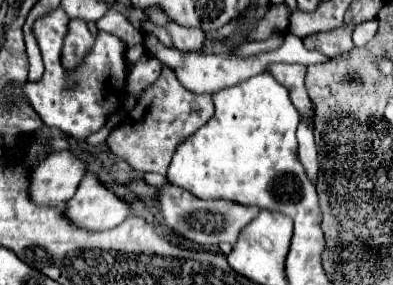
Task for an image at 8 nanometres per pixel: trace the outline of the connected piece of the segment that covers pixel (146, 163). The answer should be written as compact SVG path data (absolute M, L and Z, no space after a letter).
M164 67L156 83L138 99L136 107L130 111L130 123L114 129L106 143L114 155L126 159L128 165L136 171L166 175L176 147L214 115L212 104L212 97L211 103L206 103L200 95L186 91L178 83L176 75Z

